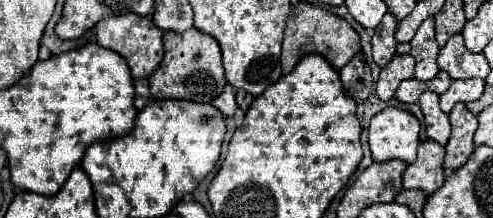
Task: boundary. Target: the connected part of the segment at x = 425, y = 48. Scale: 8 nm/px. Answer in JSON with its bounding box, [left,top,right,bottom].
[410,17,438,81]

